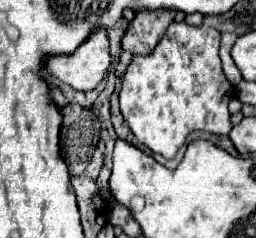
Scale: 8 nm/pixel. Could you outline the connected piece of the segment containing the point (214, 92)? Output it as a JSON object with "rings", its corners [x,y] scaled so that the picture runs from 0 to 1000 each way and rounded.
{"rings":[[[672,92],[586,227],[539,227],[500,269],[469,361],[469,471],[539,597],[578,613],[602,647],[680,664],[695,622],[727,597],[727,571],[758,546],[805,546],[828,563],[891,563],[906,546],[891,471],[906,353],[875,328],[852,244],[852,176],[859,134],[820,109],[766,118],[727,92]]]}

